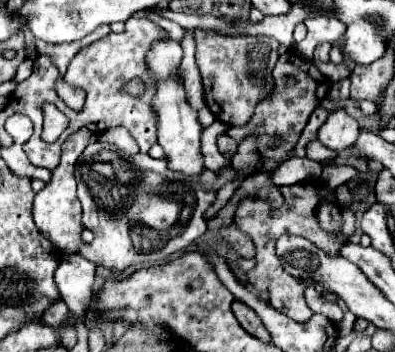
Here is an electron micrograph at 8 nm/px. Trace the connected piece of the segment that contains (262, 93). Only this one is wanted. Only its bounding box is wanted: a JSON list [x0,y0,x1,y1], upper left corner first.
[195,28,279,126]

